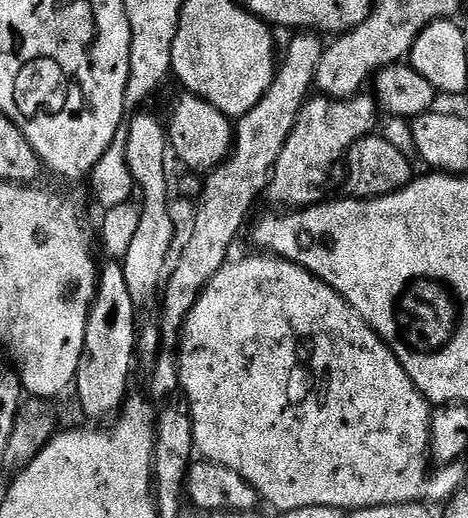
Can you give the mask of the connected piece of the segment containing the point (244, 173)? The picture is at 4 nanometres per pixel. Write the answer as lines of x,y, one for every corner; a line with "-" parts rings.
311,30
301,31
288,44
288,53
283,53
279,63
275,81
264,97
234,124
234,143
232,153
219,166
207,173
198,196
197,221
194,238
187,244
186,251
179,259
178,268
166,279
162,288
162,302
158,323
162,344
165,349
177,347
180,333
188,315
198,302
198,298
208,287
209,282
229,263
232,243
240,231
249,223
248,215
256,204
256,199
263,197
268,191
268,180
272,176
274,166
278,162
278,154
282,154
282,146
286,146
286,138
290,138
290,130
294,130
298,114
310,99
318,62
322,62
325,41

